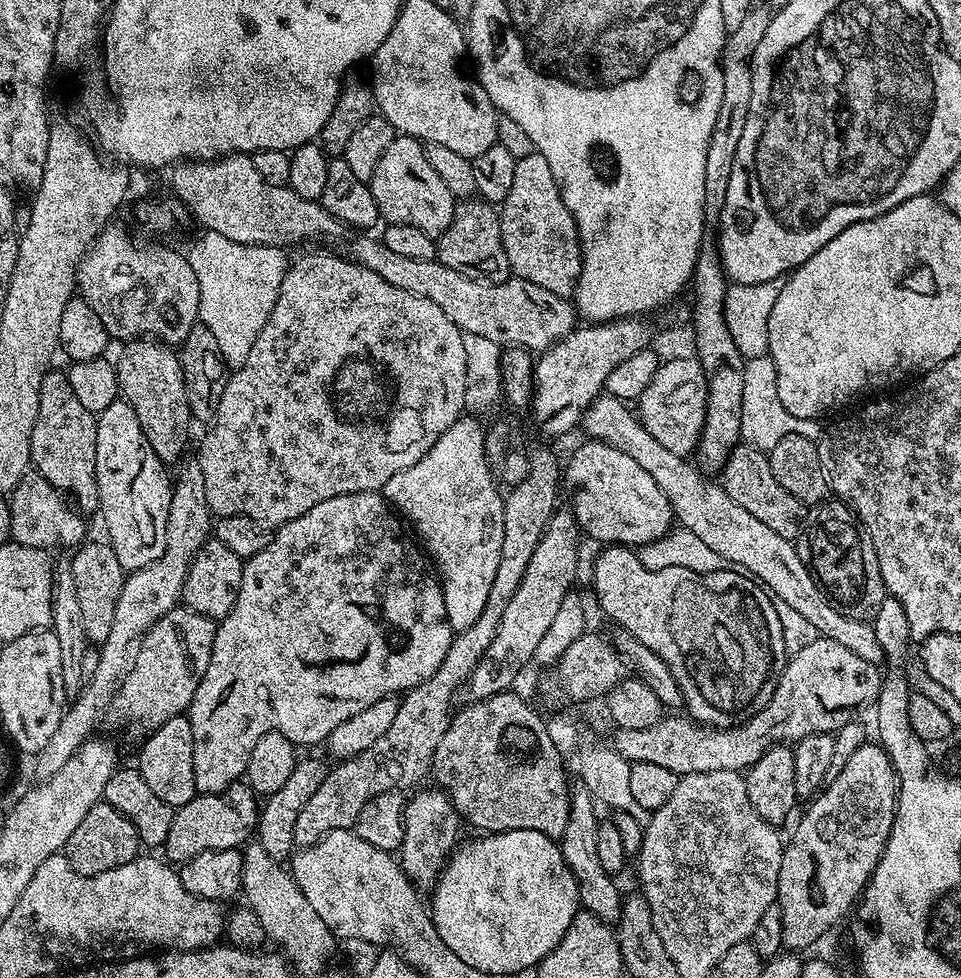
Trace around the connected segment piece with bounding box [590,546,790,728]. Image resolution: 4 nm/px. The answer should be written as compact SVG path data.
M608 546L597 555L596 564L592 567L590 588L591 591L596 591L596 596L600 599L600 608L610 619L617 620L623 631L638 638L638 642L642 642L642 646L654 650L654 654L658 654L658 658L662 658L662 662L666 662L666 666L670 666L670 674L674 674L674 682L678 682L684 695L684 708L687 715L691 716L693 720L709 728L735 728L737 724L743 724L754 714L758 714L758 710L762 710L762 706L766 706L766 702L770 702L790 653L783 642L782 623L779 622L776 600L751 575L740 570L714 571L700 575L694 570L684 569L682 566L664 570L648 570L642 566L637 553L631 547Z

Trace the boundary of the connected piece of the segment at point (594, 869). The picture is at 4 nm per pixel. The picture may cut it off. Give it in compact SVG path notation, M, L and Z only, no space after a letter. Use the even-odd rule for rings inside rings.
M583 786L571 789L570 822L566 822L566 830L558 837L562 850L562 858L566 866L570 866L570 874L574 874L574 882L578 886L581 909L594 914L600 920L619 921L622 891L616 885L617 877L607 872L598 859L597 839L600 820L596 816L597 801Z

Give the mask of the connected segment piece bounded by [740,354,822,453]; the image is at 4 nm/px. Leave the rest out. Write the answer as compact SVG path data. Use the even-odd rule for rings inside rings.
M765 354L745 359L742 382L741 441L769 453L774 450L774 446L778 446L778 442L782 442L782 438L786 438L786 434L802 434L802 438L817 441L822 435L822 424L820 420L794 418L794 414L790 414L790 410L782 406L782 398L778 398L778 374L771 356Z

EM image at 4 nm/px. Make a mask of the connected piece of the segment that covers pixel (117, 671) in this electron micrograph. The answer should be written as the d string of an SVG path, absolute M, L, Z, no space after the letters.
M177 483L172 489L168 517L166 518L166 550L162 550L162 558L150 562L150 566L142 566L138 570L127 573L122 586L122 594L118 594L118 607L114 609L114 622L110 625L110 638L99 645L100 657L95 668L94 678L84 685L80 695L75 697L65 707L64 716L58 722L58 730L54 730L54 738L46 742L46 746L35 757L36 764L51 774L64 765L83 746L84 741L93 735L100 715L112 703L112 695L120 688L121 682L132 666L138 641L148 633L150 626L158 622L172 608L181 603L184 594L186 574L190 570L192 560L198 550L209 539L214 528L214 520L210 515L204 497L198 491L197 485Z

